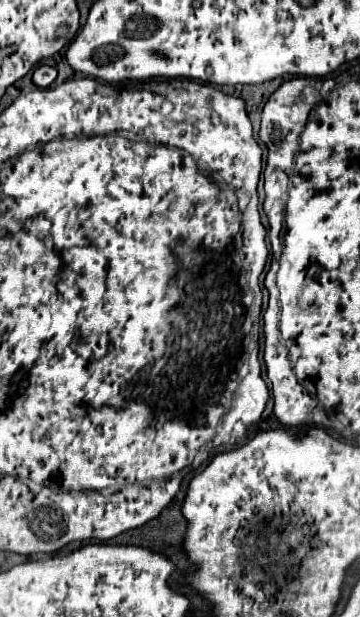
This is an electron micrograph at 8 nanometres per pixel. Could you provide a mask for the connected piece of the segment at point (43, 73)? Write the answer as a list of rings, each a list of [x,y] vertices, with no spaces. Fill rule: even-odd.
[[[40,65],[36,71],[34,71],[34,83],[38,87],[50,87],[56,79],[56,69],[54,67],[48,67],[48,65]]]

